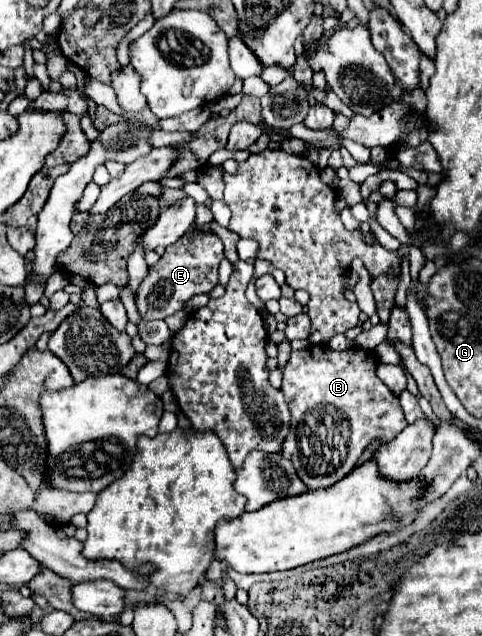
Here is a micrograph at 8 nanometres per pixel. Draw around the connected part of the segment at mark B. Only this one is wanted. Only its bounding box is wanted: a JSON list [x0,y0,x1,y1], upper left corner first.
[280,345,408,489]

